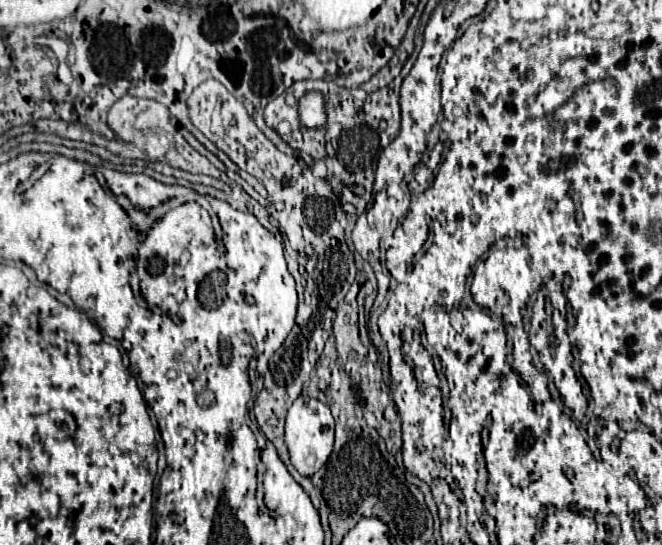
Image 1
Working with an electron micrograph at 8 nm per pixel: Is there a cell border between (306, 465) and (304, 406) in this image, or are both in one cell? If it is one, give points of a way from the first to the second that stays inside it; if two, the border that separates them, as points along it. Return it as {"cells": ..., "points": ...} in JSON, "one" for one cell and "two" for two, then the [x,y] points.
{"cells":"one","points":[[302,437]]}

